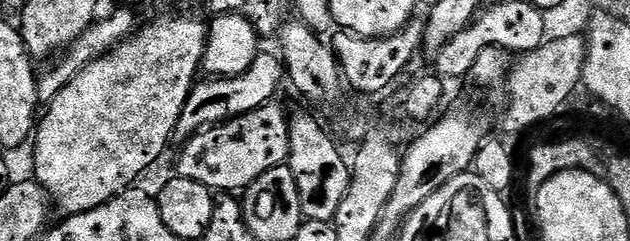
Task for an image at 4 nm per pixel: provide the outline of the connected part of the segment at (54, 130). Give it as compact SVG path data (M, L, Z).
M159 17L144 29L143 26L136 28L104 57L85 66L49 102L33 133L33 177L54 208L56 205L63 215L70 215L101 207L118 193L132 188L138 182L135 180L166 151L167 144L175 137L185 103L197 84L195 76L200 76L208 34L208 22L199 17Z

